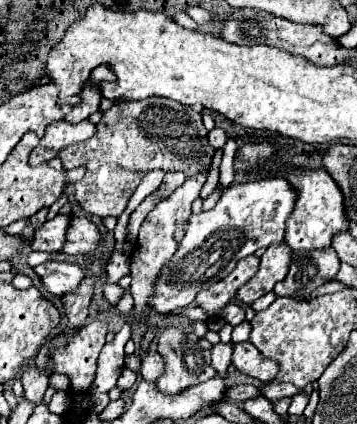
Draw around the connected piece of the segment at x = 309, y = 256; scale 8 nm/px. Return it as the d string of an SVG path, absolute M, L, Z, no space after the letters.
M334 248L326 252L294 252L288 276L274 286L276 296L296 296L310 300L312 292L330 282L340 268Z

